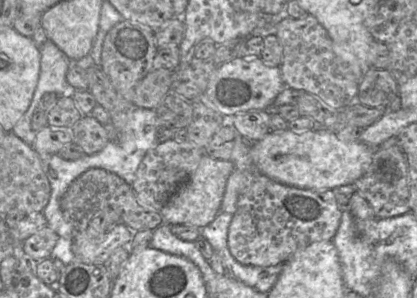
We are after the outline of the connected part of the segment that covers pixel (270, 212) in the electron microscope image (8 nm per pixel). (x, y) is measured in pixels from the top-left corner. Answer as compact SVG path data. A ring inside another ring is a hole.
M237 141L231 162L241 174L237 209L228 228L227 246L240 264L268 267L284 264L297 251L320 241L332 241L340 226L342 212L331 190L295 188L263 175L251 158L251 144Z

